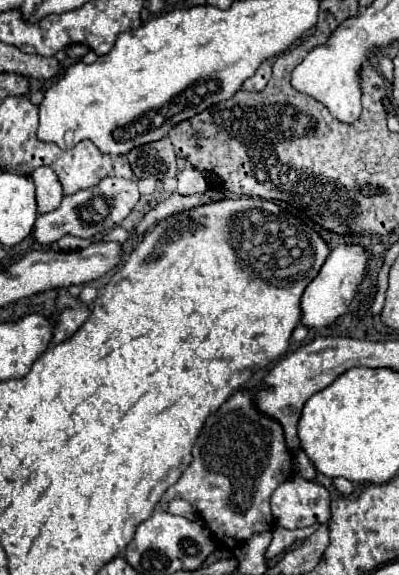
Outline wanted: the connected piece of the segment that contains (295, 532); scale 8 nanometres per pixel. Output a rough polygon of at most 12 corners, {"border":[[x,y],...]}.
{"border":[[320,525],[304,529],[274,527],[266,557],[280,555],[296,541],[310,537]]}

